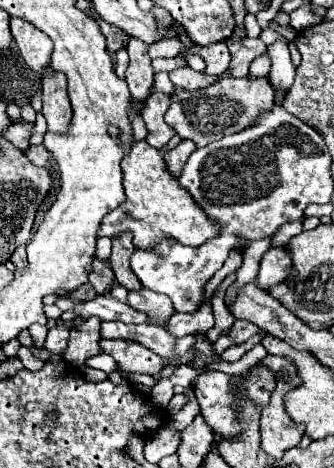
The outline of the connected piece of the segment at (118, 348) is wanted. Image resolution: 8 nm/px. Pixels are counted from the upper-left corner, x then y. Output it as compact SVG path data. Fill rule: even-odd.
M101 339L99 347L103 353L109 353L117 365L127 373L159 373L163 369L163 359L151 353L147 347L121 339Z

